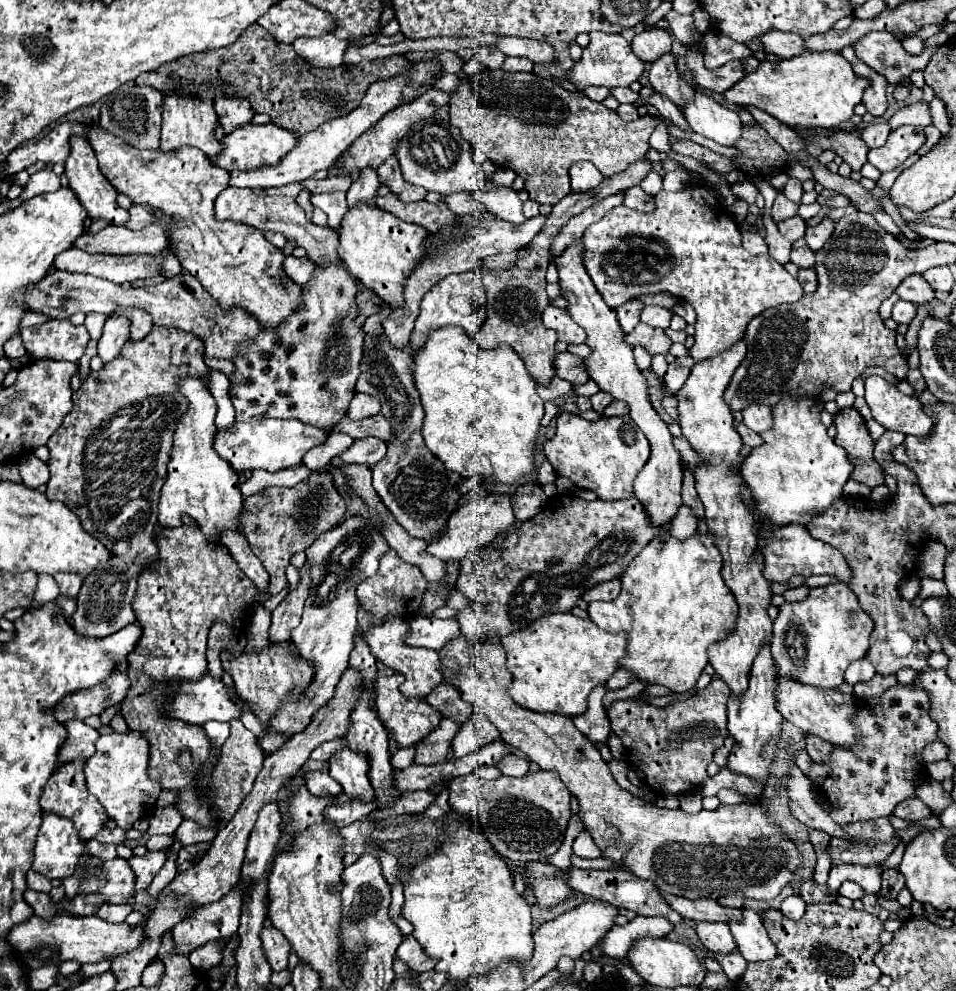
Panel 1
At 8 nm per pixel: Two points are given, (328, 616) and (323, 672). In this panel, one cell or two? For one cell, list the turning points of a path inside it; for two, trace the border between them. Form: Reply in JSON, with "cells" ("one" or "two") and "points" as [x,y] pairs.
{"cells":"one","points":[[333,654]]}

